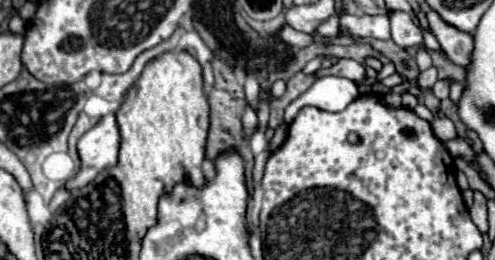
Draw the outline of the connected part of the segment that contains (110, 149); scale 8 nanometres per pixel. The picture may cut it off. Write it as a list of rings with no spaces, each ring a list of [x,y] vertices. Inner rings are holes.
[[[104,116],[94,128],[90,128],[78,140],[78,156],[80,156],[80,172],[64,184],[66,190],[78,190],[92,182],[98,172],[118,162],[118,146],[120,132],[116,124],[116,116]]]

